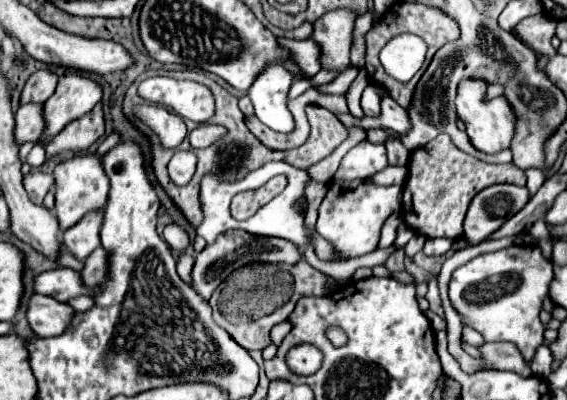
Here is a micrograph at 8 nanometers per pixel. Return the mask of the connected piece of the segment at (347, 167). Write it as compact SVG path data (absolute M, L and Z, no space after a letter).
M363 140L343 156L339 170L335 172L335 178L367 178L381 172L387 164L389 162L385 156L385 144L373 144L371 140Z

